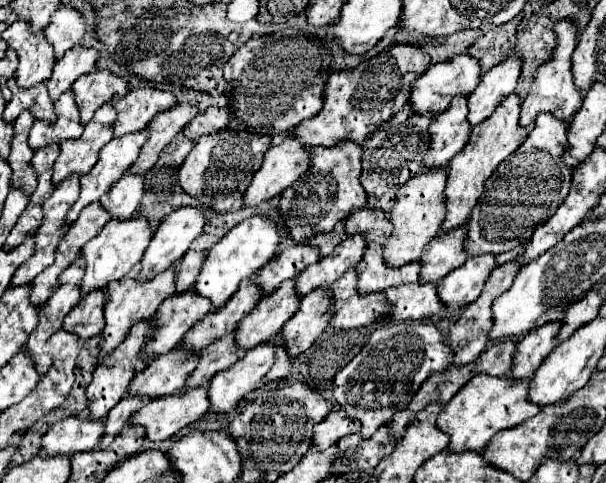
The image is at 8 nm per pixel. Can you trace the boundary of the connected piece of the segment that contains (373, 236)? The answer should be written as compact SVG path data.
M364 208L348 216L348 220L344 222L344 232L348 236L354 236L354 234L364 236L366 246L370 242L384 246L390 238L392 222L388 220L388 216L384 216L384 212L370 212L370 208Z

